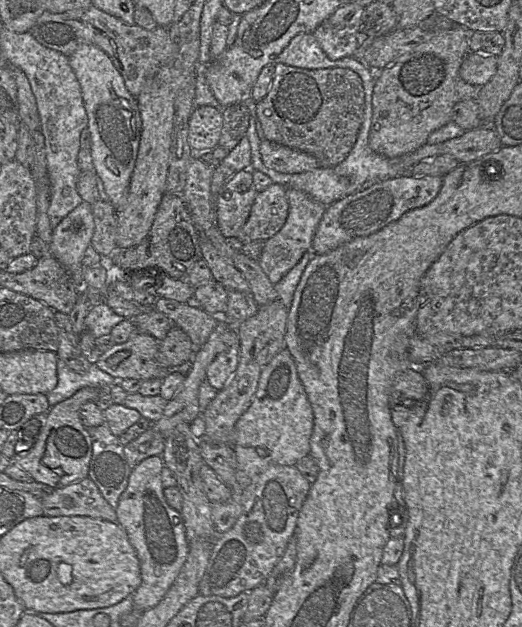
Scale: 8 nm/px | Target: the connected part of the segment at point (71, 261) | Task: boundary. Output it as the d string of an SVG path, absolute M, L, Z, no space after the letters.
M83 201L54 228L50 242L52 256L65 267L80 288L83 287L85 268L82 259L91 245L93 233L92 205Z

